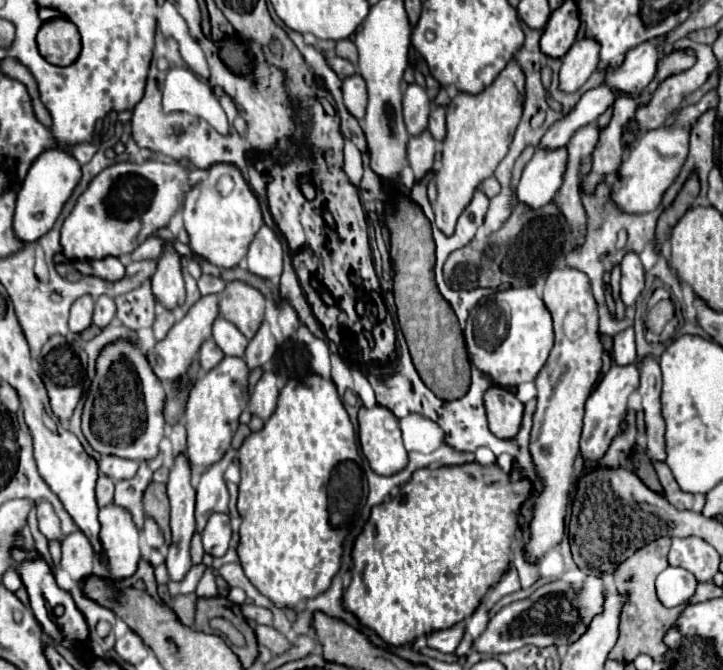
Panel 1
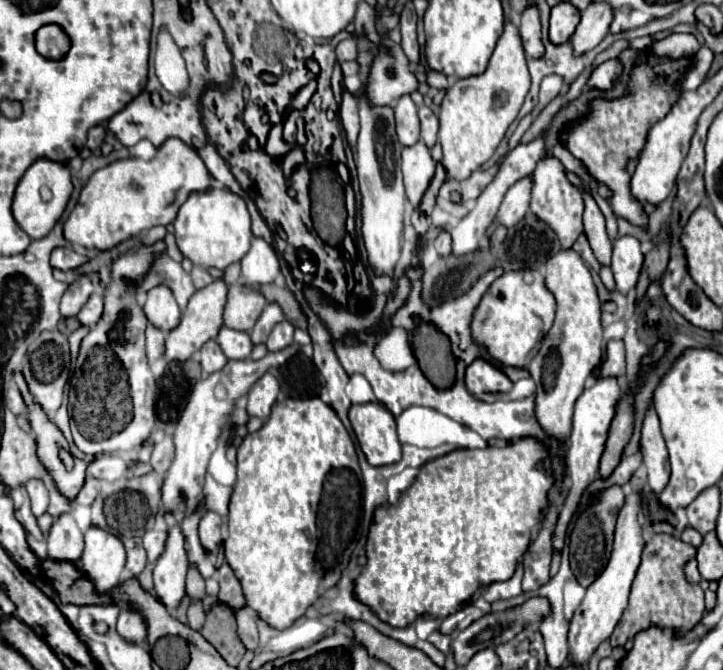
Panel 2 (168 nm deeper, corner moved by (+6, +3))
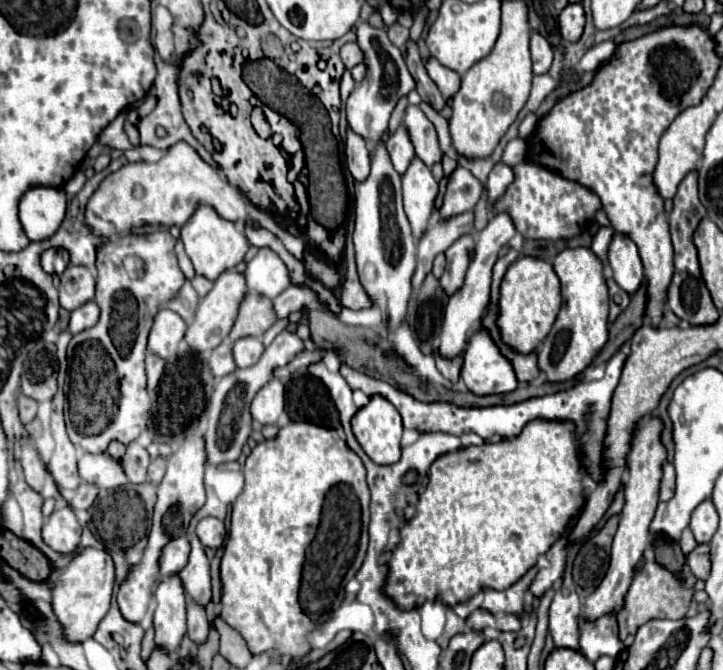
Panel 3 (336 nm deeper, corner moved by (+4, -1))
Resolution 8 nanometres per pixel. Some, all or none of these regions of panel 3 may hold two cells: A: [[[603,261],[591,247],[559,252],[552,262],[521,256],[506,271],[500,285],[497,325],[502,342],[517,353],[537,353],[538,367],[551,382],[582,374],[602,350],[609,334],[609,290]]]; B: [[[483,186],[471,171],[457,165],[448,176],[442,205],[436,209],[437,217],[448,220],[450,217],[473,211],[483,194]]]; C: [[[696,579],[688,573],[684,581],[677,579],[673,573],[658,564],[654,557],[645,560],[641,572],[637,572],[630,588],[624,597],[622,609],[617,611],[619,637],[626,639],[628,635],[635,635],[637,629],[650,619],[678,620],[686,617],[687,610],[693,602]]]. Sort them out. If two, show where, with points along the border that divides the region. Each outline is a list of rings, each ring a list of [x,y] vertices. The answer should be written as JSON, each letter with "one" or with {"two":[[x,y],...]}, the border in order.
{"A":{"two":[[551,262],[559,279],[561,303],[550,330],[534,350]]},"B":"one","C":"one"}

